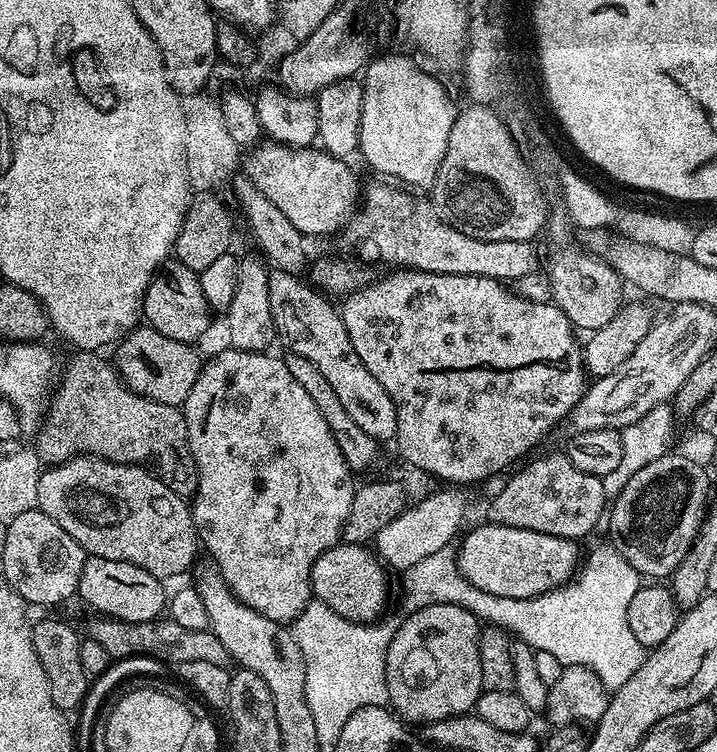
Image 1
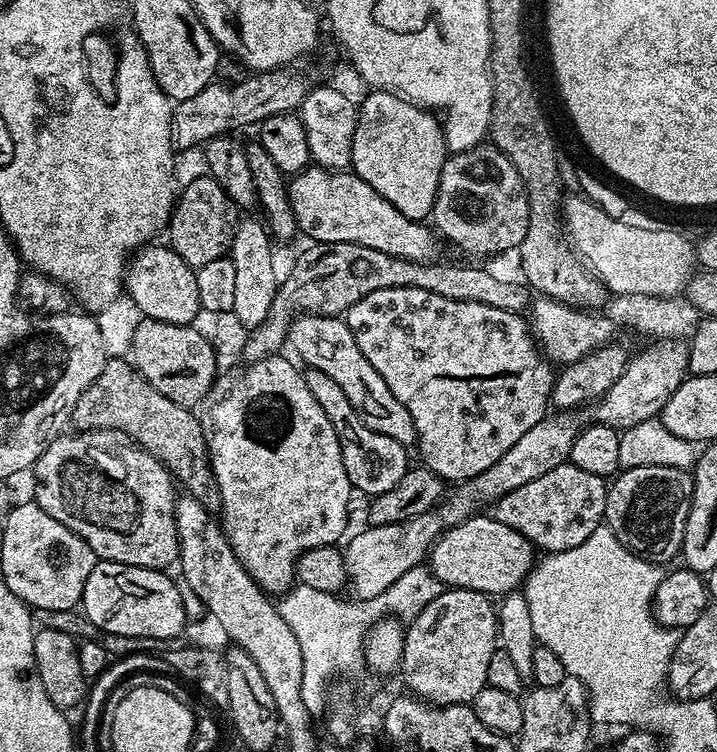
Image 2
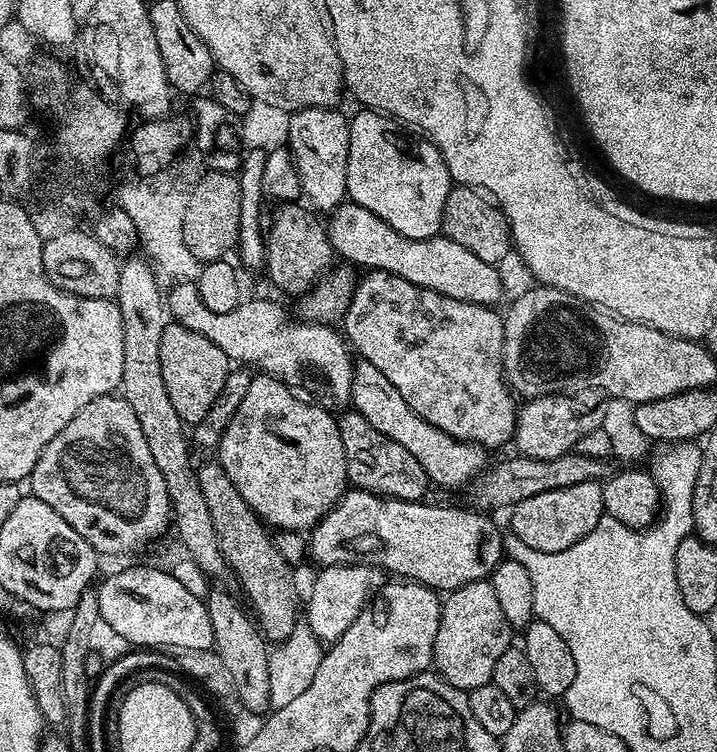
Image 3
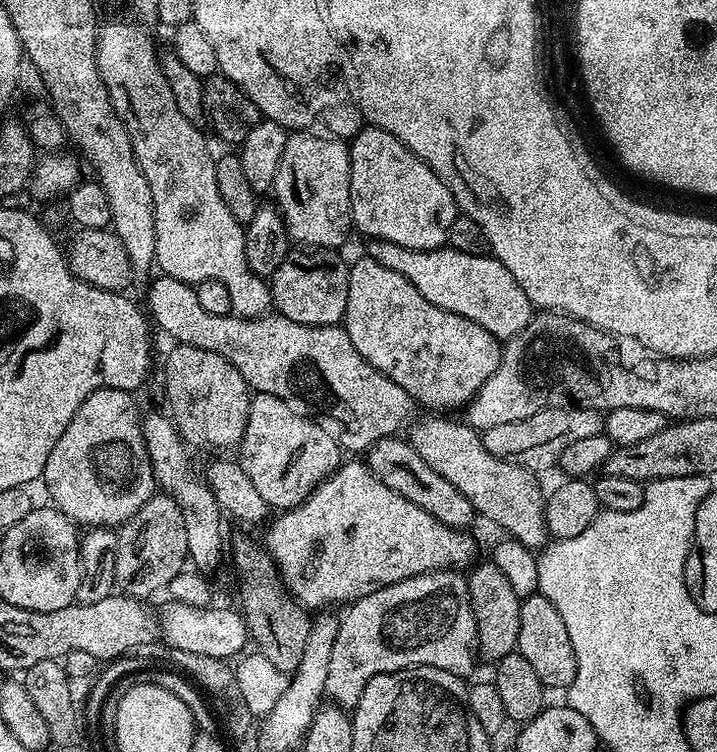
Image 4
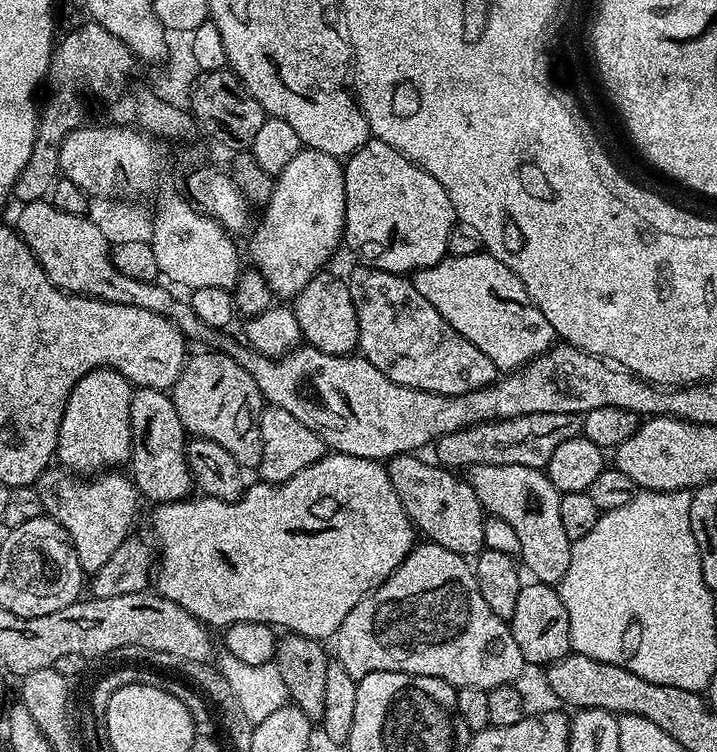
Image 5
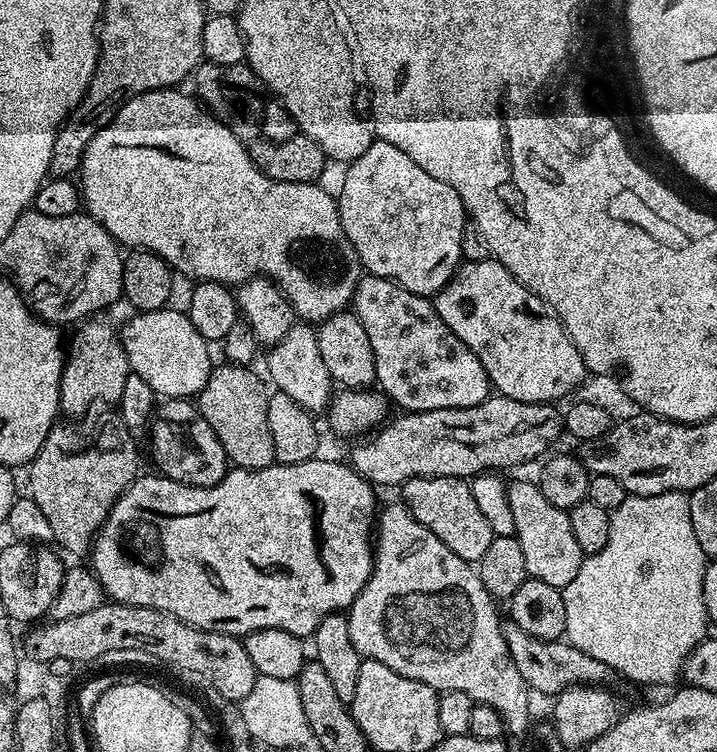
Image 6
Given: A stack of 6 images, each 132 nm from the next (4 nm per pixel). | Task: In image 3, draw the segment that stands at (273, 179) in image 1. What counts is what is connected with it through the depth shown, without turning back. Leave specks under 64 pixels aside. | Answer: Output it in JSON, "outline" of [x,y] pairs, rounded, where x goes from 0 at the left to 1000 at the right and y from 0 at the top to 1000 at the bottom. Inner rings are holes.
{"outline":[[[490,269],[464,277],[456,289],[455,302],[464,336],[498,358],[543,362],[555,370],[566,370],[566,375],[577,375],[577,380],[589,380],[622,396],[639,396],[657,404],[692,407],[703,394],[699,358],[683,348],[672,348],[667,338],[656,338],[650,327],[639,327],[639,322],[626,314],[615,311],[573,319],[555,311],[555,306],[544,306],[544,301],[538,301],[533,290],[516,285],[516,279]]]}

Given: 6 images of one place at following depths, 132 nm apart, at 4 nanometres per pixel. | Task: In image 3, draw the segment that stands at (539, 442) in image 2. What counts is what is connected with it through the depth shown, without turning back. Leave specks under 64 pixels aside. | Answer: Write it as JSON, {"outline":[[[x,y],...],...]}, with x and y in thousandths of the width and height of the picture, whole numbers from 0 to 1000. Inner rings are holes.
{"outline":[[[481,747],[459,750],[445,757],[446,762],[435,771],[435,783],[427,793],[427,832],[441,844],[441,850],[460,859],[488,832],[494,832],[494,822],[513,803],[513,799],[536,781],[538,766],[531,757],[506,747]]]}

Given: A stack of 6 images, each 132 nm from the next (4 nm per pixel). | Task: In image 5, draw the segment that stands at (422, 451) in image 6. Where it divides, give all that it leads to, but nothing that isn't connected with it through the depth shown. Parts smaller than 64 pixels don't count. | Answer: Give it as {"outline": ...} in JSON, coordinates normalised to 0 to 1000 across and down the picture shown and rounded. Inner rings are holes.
{"outline":[[[763,548],[718,553],[704,559],[681,559],[676,564],[662,564],[615,580],[605,590],[609,606],[607,610],[626,625],[647,625],[661,617],[757,624],[767,614],[767,604],[773,604],[777,593],[784,593],[789,582],[810,578],[810,574],[810,555],[801,548]]]}

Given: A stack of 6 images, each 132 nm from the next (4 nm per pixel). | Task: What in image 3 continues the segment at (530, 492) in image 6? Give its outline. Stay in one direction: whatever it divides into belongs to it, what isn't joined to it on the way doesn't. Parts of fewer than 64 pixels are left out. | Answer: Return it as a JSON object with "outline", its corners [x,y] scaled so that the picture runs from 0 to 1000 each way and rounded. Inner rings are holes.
{"outline":[[[502,479],[491,492],[491,529],[490,541],[522,566],[522,572],[533,572],[538,582],[555,588],[577,604],[583,620],[594,625],[598,640],[604,645],[615,644],[619,649],[642,649],[657,645],[676,626],[675,617],[676,597],[668,590],[653,590],[647,585],[636,585],[628,577],[611,572],[611,566],[600,566],[572,540],[566,540],[566,529],[555,524],[550,513],[544,513],[544,503],[527,492],[527,487],[516,487],[516,481]]]}

